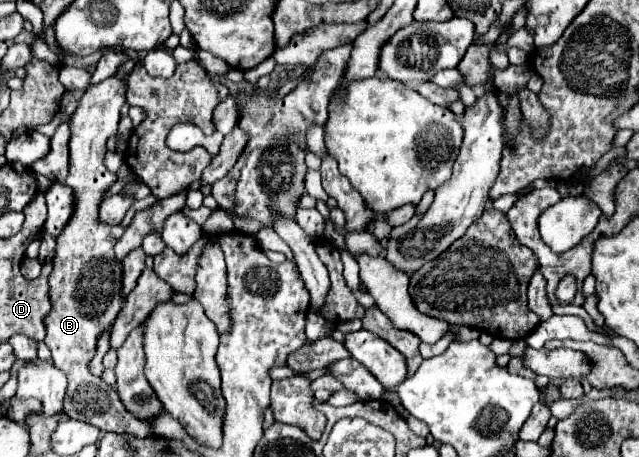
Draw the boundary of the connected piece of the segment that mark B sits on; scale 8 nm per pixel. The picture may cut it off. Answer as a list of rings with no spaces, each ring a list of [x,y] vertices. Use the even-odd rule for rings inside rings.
[[[116,74],[88,86],[76,112],[72,114],[70,138],[70,174],[66,184],[74,190],[76,210],[68,226],[56,240],[54,270],[50,274],[52,312],[46,316],[46,346],[52,352],[54,364],[66,372],[68,390],[64,410],[74,420],[90,422],[90,412],[102,412],[102,432],[132,434],[138,438],[154,436],[154,432],[132,418],[120,404],[118,394],[100,378],[90,374],[88,362],[94,356],[98,336],[108,330],[122,308],[122,266],[114,258],[114,244],[124,234],[120,226],[98,224],[98,206],[106,188],[116,182],[116,174],[104,166],[106,140],[118,134],[120,108],[126,102],[126,82]]]

